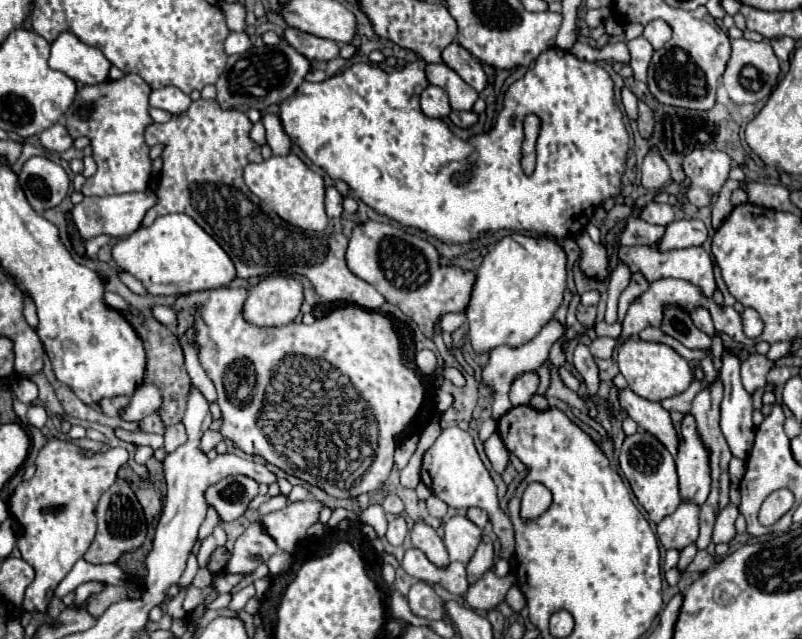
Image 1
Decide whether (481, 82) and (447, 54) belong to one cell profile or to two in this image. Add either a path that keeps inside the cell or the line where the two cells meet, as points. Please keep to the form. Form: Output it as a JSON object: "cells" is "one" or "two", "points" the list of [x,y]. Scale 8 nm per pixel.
{"cells":"one","points":[[475,65]]}

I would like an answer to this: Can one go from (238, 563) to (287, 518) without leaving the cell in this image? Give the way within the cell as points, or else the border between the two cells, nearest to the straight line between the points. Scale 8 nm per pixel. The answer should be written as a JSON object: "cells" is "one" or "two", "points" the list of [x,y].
{"cells":"two","points":[[258,522],[261,523],[266,535],[269,535],[270,539],[277,543],[280,551]]}

